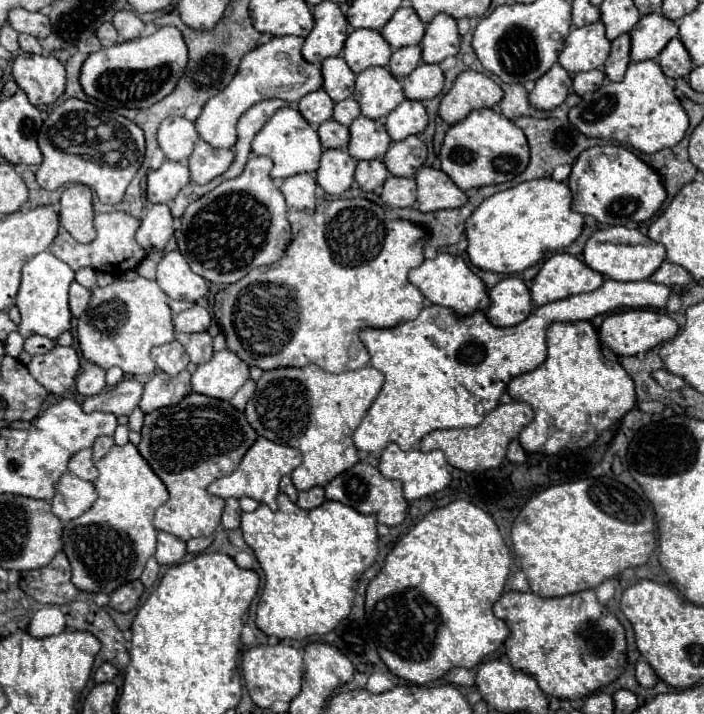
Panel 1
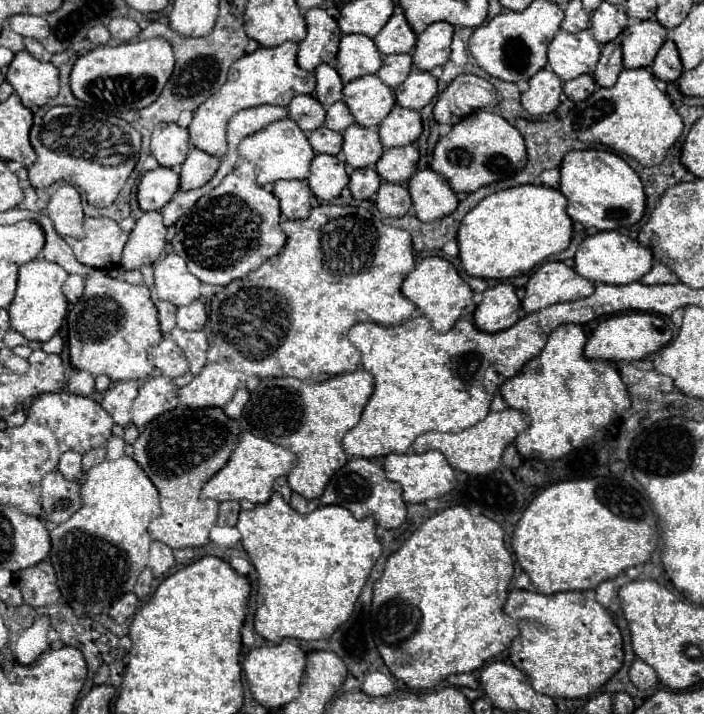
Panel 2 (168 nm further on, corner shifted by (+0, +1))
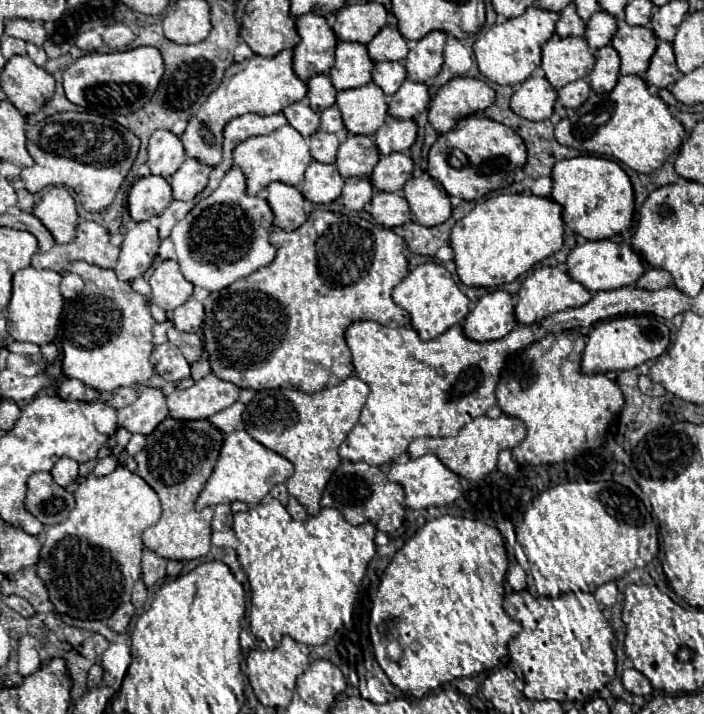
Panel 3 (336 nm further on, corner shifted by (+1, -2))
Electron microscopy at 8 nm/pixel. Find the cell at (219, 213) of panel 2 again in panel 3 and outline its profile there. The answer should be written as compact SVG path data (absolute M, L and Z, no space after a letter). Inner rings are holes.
M231 167L221 185L209 197L201 199L201 203L197 203L191 213L173 227L171 241L175 243L177 263L183 277L191 285L213 293L275 259L277 249L269 239L271 229L273 213L269 203L257 195L247 195L243 171L239 167Z

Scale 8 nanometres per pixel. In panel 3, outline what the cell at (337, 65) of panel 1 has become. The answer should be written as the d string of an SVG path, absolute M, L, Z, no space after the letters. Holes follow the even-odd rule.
M321 73L321 75L311 77L311 79L307 81L307 87L309 87L309 93L307 93L307 97L309 97L309 107L311 107L313 111L321 113L321 111L325 111L327 107L335 105L337 91L335 91L335 87L331 85L331 81L329 81L327 75Z

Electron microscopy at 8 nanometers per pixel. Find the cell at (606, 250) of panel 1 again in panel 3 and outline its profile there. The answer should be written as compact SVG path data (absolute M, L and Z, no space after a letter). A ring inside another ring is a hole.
M611 239L601 241L581 241L569 257L567 257L569 277L577 283L581 283L589 291L609 291L609 289L621 289L627 285L635 285L637 279L643 275L645 267L641 257L625 243L615 243Z

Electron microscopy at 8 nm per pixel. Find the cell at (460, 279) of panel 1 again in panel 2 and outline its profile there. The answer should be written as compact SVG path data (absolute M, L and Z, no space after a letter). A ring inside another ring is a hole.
M426 256L422 258L416 268L404 278L402 292L406 298L410 298L420 312L432 322L432 328L436 332L448 332L462 316L468 316L476 310L476 302L472 300L472 288L464 282L464 278L458 274L452 262L440 256Z

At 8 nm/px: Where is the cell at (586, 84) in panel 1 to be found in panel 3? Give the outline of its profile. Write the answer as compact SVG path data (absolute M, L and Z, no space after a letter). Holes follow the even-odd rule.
M579 79L579 81L573 81L573 83L565 85L563 89L559 89L557 101L559 101L563 107L567 107L567 109L569 109L569 107L575 109L575 107L581 107L581 105L587 101L589 93L591 93L589 83L583 81L583 79Z

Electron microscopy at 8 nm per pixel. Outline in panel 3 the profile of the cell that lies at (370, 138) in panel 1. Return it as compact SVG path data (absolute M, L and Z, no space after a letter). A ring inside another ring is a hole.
M349 135L337 151L337 169L347 177L369 177L379 161L377 147L367 135Z

